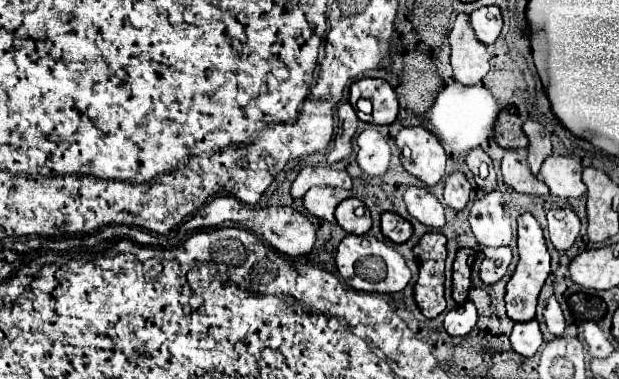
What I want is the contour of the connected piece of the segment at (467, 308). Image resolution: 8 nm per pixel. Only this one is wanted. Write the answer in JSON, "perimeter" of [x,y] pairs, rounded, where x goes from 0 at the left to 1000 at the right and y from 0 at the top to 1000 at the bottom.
{"perimeter":[[[751,794],[719,831],[719,873],[725,884],[754,884],[771,852],[771,815],[764,794]]]}

